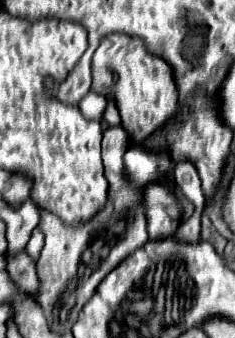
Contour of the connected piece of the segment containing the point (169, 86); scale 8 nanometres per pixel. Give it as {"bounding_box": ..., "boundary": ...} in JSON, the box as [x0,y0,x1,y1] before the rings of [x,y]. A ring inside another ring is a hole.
{"bounding_box":[93,33,177,141],"boundary":[[[113,33],[101,41],[93,55],[93,91],[105,95],[107,99],[113,95],[113,101],[117,101],[117,109],[123,119],[123,127],[131,141],[143,141],[177,109],[177,89],[171,67],[163,59],[151,55],[145,49],[143,39],[131,35]],[[113,73],[119,75],[117,83],[111,79]]]}

